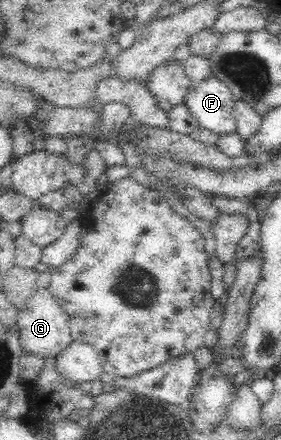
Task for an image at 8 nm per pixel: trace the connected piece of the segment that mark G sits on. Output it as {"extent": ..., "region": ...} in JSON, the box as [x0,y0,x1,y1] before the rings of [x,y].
{"extent":[16,288,71,358],"region":[[[39,288],[30,301],[18,311],[16,326],[19,329],[19,340],[22,350],[42,357],[55,358],[71,344],[69,315],[62,309],[57,299],[47,288]]]}

